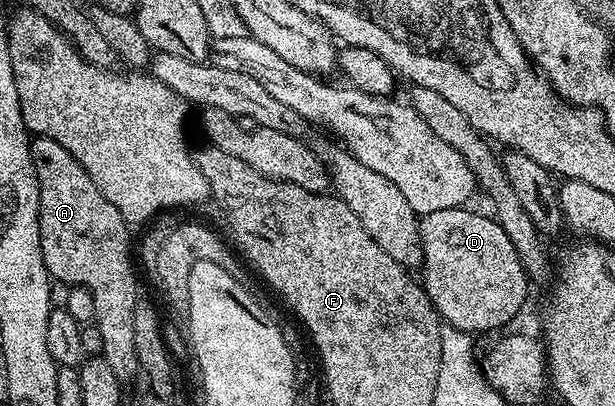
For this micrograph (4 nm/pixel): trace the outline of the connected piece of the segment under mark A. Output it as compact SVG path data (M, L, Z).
M33 136L32 162L38 179L38 195L40 196L40 242L42 243L42 259L48 268L52 281L65 281L70 286L85 285L94 295L94 324L102 331L103 357L114 367L121 379L136 377L138 359L134 349L134 311L138 300L136 293L136 273L132 270L132 241L128 238L130 226L122 219L118 207L94 187L94 179L86 175L82 163L62 147L62 143L54 143L49 137Z

